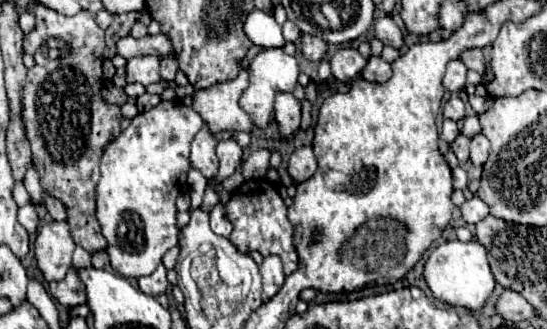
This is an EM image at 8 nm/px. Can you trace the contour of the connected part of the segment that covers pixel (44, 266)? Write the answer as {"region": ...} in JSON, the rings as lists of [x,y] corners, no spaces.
{"region":[[[51,221],[43,225],[35,241],[35,259],[45,281],[61,281],[71,269],[75,243],[67,221]]]}

